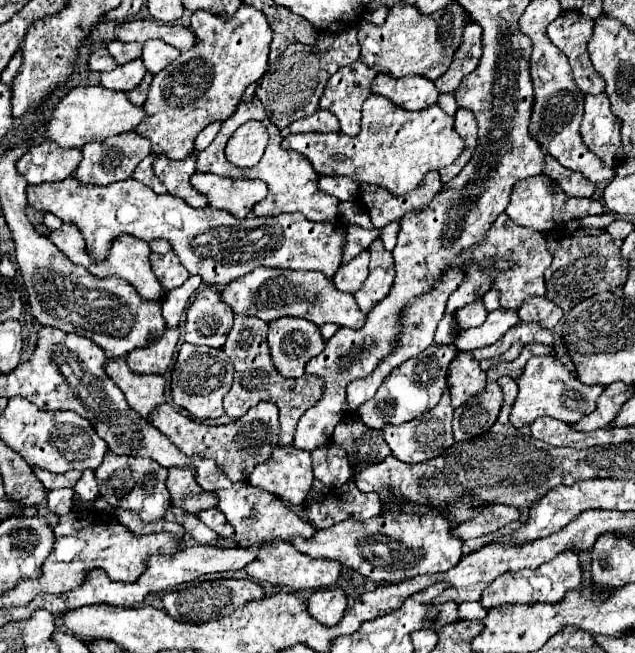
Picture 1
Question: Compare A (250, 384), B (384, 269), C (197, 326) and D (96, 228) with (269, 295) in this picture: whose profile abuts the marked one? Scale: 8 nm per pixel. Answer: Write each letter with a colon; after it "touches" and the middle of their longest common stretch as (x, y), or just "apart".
A: touches (252, 316)
B: touches (357, 305)
C: touches (226, 302)
D: touches (279, 268)

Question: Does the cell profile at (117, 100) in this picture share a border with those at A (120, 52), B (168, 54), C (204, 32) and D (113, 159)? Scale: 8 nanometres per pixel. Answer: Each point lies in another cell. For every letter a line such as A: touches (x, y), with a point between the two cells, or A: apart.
A: apart
B: apart
C: touches (144, 118)
D: touches (107, 138)

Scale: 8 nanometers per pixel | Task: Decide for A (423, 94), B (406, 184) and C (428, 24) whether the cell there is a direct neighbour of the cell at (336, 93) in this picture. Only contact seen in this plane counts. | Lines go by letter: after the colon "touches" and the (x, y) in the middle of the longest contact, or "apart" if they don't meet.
A: touches (371, 83)
B: touches (360, 120)
C: touches (368, 66)

